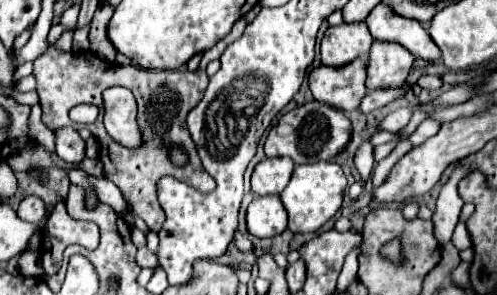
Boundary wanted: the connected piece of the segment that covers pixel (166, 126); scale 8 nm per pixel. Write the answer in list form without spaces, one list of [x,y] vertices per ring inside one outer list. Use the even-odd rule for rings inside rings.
[[[49,47],[49,51],[45,55],[41,55],[41,65],[35,65],[35,67],[41,69],[41,81],[37,81],[37,93],[39,93],[39,103],[43,107],[43,125],[49,127],[51,131],[59,131],[65,125],[71,125],[69,109],[75,107],[77,103],[93,103],[99,108],[97,121],[93,125],[89,125],[87,129],[93,133],[93,137],[97,139],[97,143],[101,147],[99,159],[103,159],[103,163],[105,163],[105,175],[123,191],[123,197],[131,201],[135,213],[147,223],[149,229],[159,231],[165,221],[163,209],[157,207],[157,193],[155,193],[155,183],[159,177],[171,175],[205,193],[215,187],[215,179],[203,169],[197,147],[185,125],[187,113],[201,101],[201,97],[207,89],[207,83],[209,83],[209,77],[205,73],[207,63],[201,63],[195,73],[191,73],[191,71],[149,71],[149,69],[139,69],[133,65],[121,67],[121,65],[103,61],[91,51],[63,53],[55,47]],[[115,85],[128,88],[137,99],[139,127],[141,127],[143,141],[145,141],[143,147],[139,147],[139,149],[125,149],[123,145],[119,145],[117,141],[113,141],[107,135],[103,123],[105,111],[102,93],[103,89],[115,87]],[[167,141],[175,141],[177,145],[187,149],[189,165],[175,167],[169,161],[167,149],[165,149]]]

